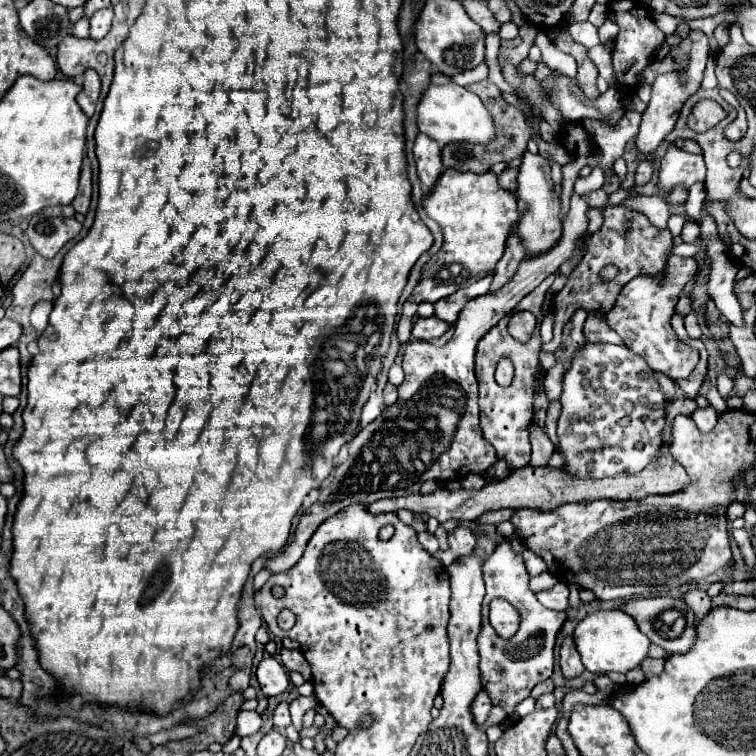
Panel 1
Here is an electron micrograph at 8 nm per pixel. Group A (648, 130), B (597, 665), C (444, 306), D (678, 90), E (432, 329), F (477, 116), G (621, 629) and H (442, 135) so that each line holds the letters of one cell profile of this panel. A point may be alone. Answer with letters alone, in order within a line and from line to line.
A D
B G
C
E
F H

